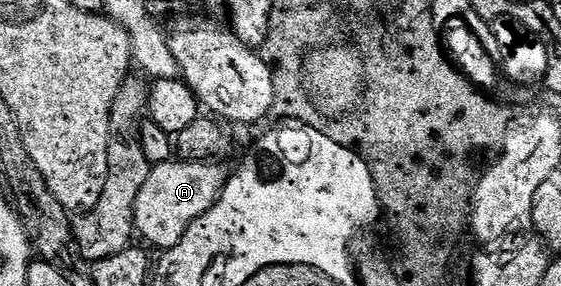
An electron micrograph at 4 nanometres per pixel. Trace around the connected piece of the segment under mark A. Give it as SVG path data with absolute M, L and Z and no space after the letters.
M172 159L159 161L145 179L145 187L141 187L141 195L135 200L135 228L138 236L148 241L148 246L156 245L159 251L173 248L185 235L188 225L193 224L205 211L209 211L215 200L221 195L223 186L226 185L229 176L228 170L223 170L219 163L210 161L180 161Z

